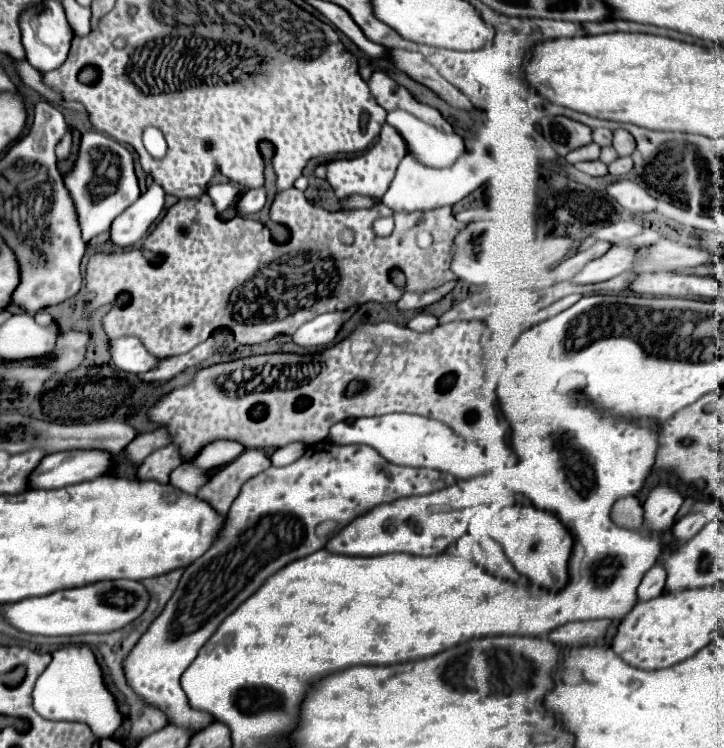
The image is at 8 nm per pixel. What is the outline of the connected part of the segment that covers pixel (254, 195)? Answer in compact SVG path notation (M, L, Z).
M254 188L254 190L248 190L240 202L238 202L238 210L242 214L254 214L258 210L262 210L266 204L266 190L264 188Z

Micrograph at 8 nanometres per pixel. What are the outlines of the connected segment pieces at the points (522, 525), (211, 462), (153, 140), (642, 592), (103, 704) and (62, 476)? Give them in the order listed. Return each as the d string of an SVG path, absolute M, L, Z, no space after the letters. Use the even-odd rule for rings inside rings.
M508 506L496 514L490 522L490 536L504 548L504 554L514 568L526 576L532 584L556 594L568 584L568 558L574 538L566 526L552 512L536 510L534 506ZM514 536L514 538L512 538Z
M214 442L208 444L208 448L204 448L194 460L194 466L200 466L202 470L218 470L222 466L228 466L228 462L236 460L240 454L244 452L242 444L236 442Z
M148 127L142 136L142 141L147 151L153 157L164 156L167 151L167 143L160 130Z
M656 562L642 578L642 584L638 586L638 600L652 600L656 596L662 594L666 584L666 572L664 572L664 564Z
M64 646L52 654L52 662L34 686L34 710L46 720L84 722L90 730L118 730L122 714L116 708L114 696L106 690L102 670L88 646Z
M72 450L44 456L28 478L28 488L50 490L70 484L94 480L106 474L112 466L112 456L94 450Z

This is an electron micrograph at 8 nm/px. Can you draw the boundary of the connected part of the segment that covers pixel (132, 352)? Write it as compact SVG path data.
M126 336L110 342L110 352L114 358L114 364L126 372L146 372L158 364L158 358L154 358L150 352L144 350L138 338Z

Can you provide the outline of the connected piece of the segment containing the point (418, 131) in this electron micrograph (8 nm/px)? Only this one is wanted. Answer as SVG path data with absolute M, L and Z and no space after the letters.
M404 110L389 112L386 122L400 130L408 152L412 152L424 166L448 168L466 152L464 140L458 134L446 134Z

